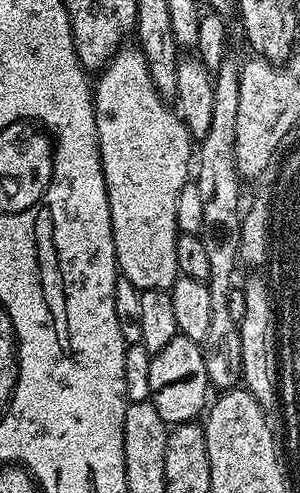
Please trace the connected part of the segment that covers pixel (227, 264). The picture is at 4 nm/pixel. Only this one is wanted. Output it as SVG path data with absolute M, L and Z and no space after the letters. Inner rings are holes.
M225 59L214 70L214 115L210 122L210 131L198 141L198 160L194 165L194 184L202 194L202 213L206 243L206 252L210 262L210 279L206 282L210 291L210 332L202 342L206 359L208 384L213 390L223 391L237 388L241 384L240 376L240 326L230 316L227 296L234 288L232 272L240 261L240 184L242 178L236 169L234 159L234 126L238 124L238 79L240 65Z

